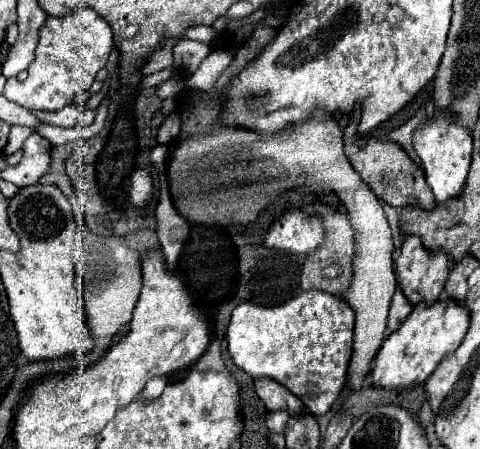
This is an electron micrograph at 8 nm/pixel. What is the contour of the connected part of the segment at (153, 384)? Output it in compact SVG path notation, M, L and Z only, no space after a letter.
M164 374L162 376L154 376L154 378L148 380L144 392L148 392L148 398L156 398L156 396L162 394L162 390L164 390L166 384L168 384L168 376L164 376Z

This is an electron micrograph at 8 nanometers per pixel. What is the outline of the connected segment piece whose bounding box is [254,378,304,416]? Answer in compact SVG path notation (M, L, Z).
M256 378L254 380L254 388L256 388L256 394L258 398L266 404L266 408L270 412L288 412L290 416L294 414L300 414L304 404L298 396L292 396L292 392L288 392L288 388L276 384L274 380L268 380L268 378Z

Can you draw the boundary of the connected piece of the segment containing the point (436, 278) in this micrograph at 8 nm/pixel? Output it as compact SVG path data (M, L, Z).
M408 234L402 242L402 248L400 248L400 254L398 258L394 260L394 266L396 266L396 276L398 276L398 284L404 292L404 296L412 302L412 304L418 304L418 302L436 302L440 298L440 292L444 290L444 280L448 278L448 256L444 250L436 250L436 252L430 252L428 248L424 248L422 240L418 236L412 236Z

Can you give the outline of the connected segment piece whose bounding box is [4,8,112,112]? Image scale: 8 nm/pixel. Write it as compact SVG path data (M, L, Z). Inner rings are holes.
M80 8L70 16L52 18L48 16L40 28L40 44L36 58L28 68L28 78L18 82L16 77L6 80L4 96L30 110L60 110L72 104L74 96L90 90L98 70L106 66L112 52L112 28L92 8Z

